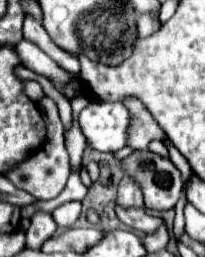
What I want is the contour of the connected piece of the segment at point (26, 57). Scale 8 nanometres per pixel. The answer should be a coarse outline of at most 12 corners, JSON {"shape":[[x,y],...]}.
{"shape":[[35,42],[17,44],[25,68],[51,80],[71,80]]}

